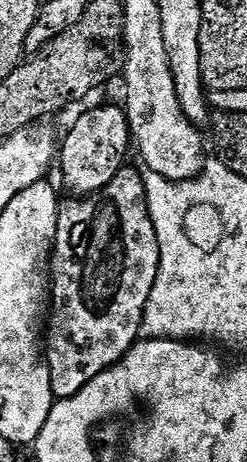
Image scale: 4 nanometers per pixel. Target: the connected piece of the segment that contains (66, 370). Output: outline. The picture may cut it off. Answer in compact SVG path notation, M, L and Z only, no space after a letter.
M124 169L105 185L96 195L90 197L71 197L60 206L59 220L57 221L57 233L55 234L55 245L51 252L51 269L49 272L49 322L45 327L45 358L49 369L49 381L55 394L56 400L73 397L93 377L105 373L115 363L120 363L131 351L136 343L140 342L139 330L145 317L145 305L149 301L149 293L153 293L153 285L157 281L159 272L159 246L157 245L157 229L149 217L149 205L147 204L147 194L143 184L143 175L140 172Z

